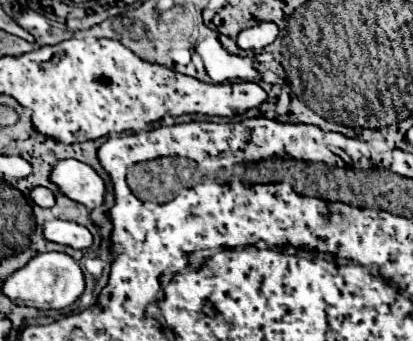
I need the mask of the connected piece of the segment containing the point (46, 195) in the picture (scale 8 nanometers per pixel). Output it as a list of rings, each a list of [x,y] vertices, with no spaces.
[[[36,186],[32,192],[30,192],[30,198],[34,204],[42,206],[42,208],[52,208],[56,204],[56,198],[52,194],[52,190],[48,188],[42,188],[42,186]]]

